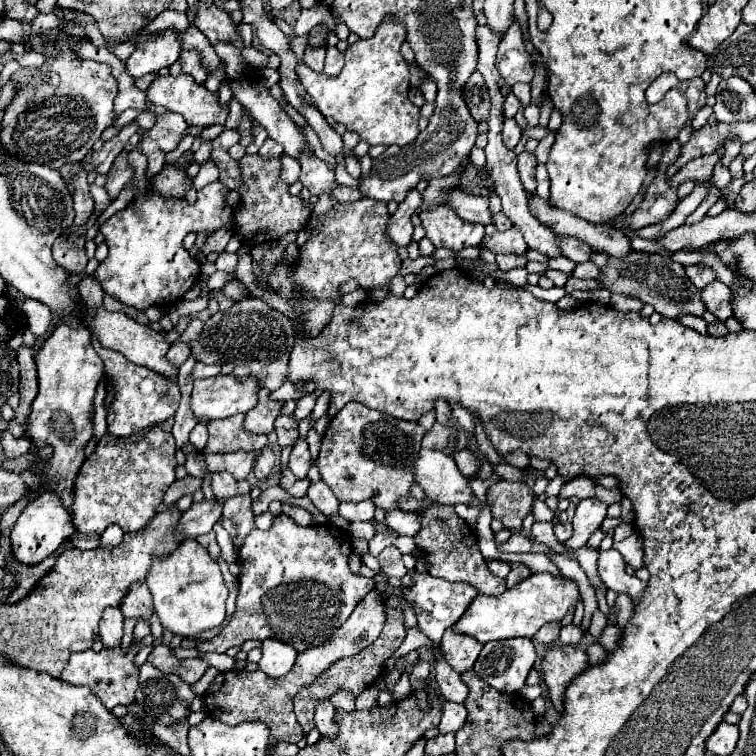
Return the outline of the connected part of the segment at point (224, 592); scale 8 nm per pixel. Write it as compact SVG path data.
M184 539L172 553L152 557L146 583L162 625L176 635L192 637L200 631L222 625L226 617L228 589L224 585L220 567L196 539Z

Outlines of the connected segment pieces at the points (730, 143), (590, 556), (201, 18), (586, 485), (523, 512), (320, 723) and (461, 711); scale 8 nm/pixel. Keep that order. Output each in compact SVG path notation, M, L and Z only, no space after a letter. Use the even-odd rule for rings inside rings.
M728 139L724 147L726 147L726 155L722 157L722 165L726 165L726 167L728 167L728 163L730 163L730 161L732 161L732 159L734 159L738 153L740 153L742 143L740 143L738 139Z
M582 547L580 551L568 551L576 557L576 561L580 563L580 567L584 569L584 573L588 575L590 583L596 587L600 585L600 577L598 577L598 571L596 571L596 559L598 559L598 553L600 551L594 551L594 549L588 549L588 547Z
M198 1L194 13L194 25L208 37L210 43L218 43L218 41L230 43L232 39L240 37L236 33L236 23L232 23L230 15L218 9L214 3Z
M580 476L569 483L575 483L577 487L575 494L571 497L576 496L582 500L586 498L592 498L595 496L594 486L589 478L584 478Z
M500 481L486 491L486 501L494 519L500 519L510 531L520 531L534 503L534 495L524 481Z
M324 699L324 701L320 701L316 705L314 721L316 721L316 729L320 731L322 737L334 739L338 735L338 727L334 723L334 715L336 715L336 709L334 709L334 705L328 699Z
M444 701L442 703L442 719L440 719L440 733L456 733L466 719L466 707L460 703L450 703Z

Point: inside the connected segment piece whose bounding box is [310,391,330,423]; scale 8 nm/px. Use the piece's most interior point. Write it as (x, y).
(321, 407)

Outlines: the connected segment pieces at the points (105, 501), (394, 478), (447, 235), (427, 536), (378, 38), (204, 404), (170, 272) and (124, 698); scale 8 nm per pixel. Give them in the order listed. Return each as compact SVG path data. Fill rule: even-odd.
M152 429L140 441L102 437L94 453L82 463L72 503L74 529L86 537L100 537L104 525L120 525L126 533L140 531L156 515L164 489L174 483L176 443L172 433Z
M348 403L336 413L322 437L316 461L322 481L340 501L360 501L368 497L384 511L396 509L398 499L408 497L408 489L414 485L410 463L416 461L422 437L424 427L414 421L400 421L366 405Z
M448 205L424 209L420 211L420 219L426 229L426 237L434 243L434 247L460 251L464 247L478 247L484 237L484 225L460 221Z
M432 503L430 507L418 509L418 517L422 527L414 535L414 543L416 547L422 549L424 557L430 563L430 569L428 569L430 575L446 579L450 583L468 583L482 595L500 595L506 591L506 583L488 571L486 561L476 545L476 535L466 525L466 521L454 513L452 505Z
M384 19L372 39L360 39L346 49L346 63L340 75L324 77L306 65L300 65L300 83L316 101L316 107L324 117L332 117L336 123L346 125L346 129L356 131L366 143L404 147L420 133L420 107L408 99L410 71L400 55L405 40L404 24L396 23L396 19Z
M216 375L196 379L192 391L192 411L198 419L224 419L236 413L248 413L258 403L260 383L254 375L240 379L236 375Z
M210 183L198 191L198 201L190 205L186 199L166 199L154 191L138 195L132 205L112 215L102 223L100 231L106 237L108 257L94 271L94 279L102 291L124 305L138 311L148 307L164 307L180 301L184 293L198 281L200 263L184 249L182 239L194 231L210 235L220 227L232 227L234 207L226 207L224 189L220 183Z
M132 641L132 645L128 647L128 653L124 653L122 647L116 647L116 649L104 647L100 653L94 653L90 649L82 651L82 653L72 653L60 679L66 683L72 683L72 685L88 685L92 689L92 693L102 699L106 709L132 703L134 693L138 689L138 667L134 663L138 649L140 649L138 641Z

